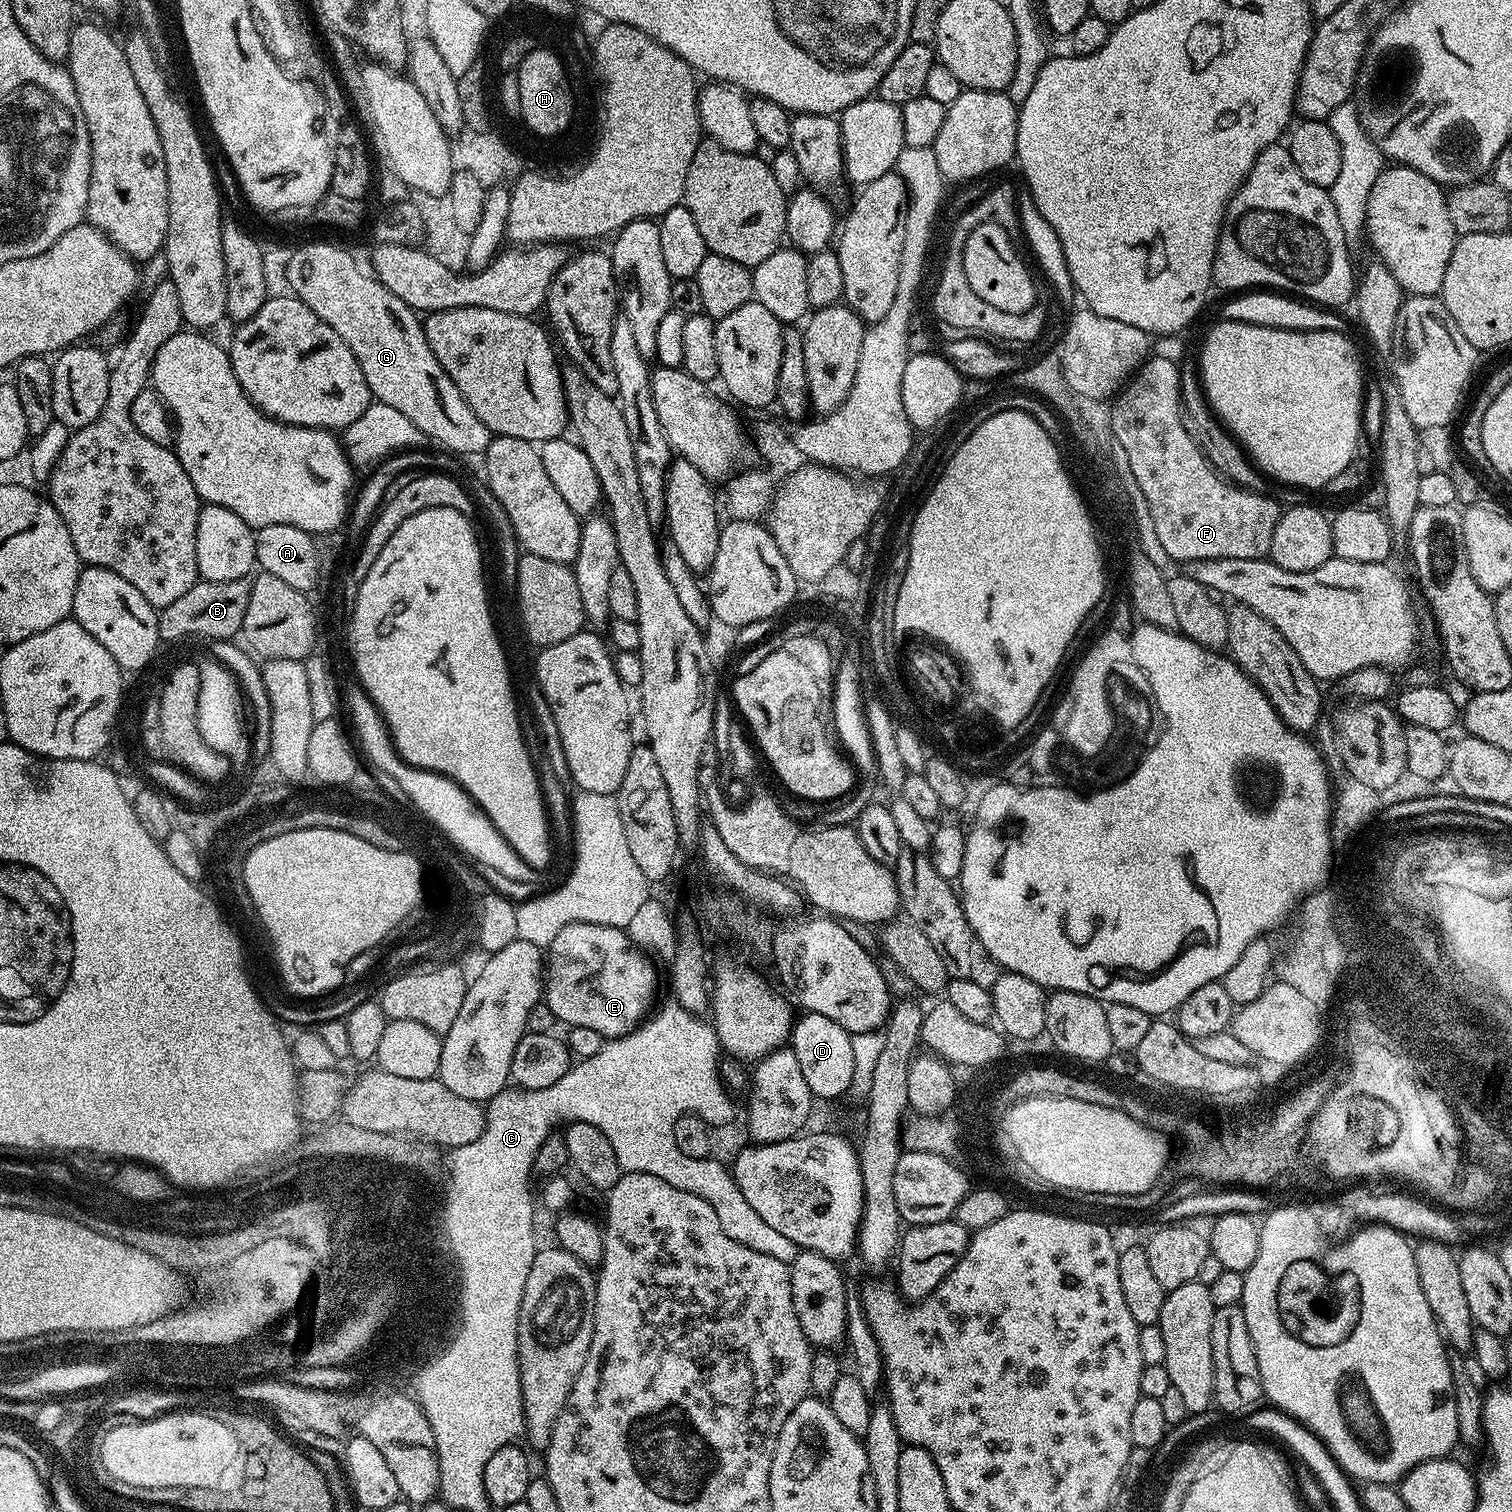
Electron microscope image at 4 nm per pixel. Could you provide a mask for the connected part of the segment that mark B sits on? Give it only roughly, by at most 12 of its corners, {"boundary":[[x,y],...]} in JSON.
{"boundary":[[201,579],[159,613],[160,639],[241,635],[252,580]]}

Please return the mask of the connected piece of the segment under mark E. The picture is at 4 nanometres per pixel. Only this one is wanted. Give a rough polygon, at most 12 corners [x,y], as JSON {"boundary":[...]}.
{"boundary":[[568,924],[543,1003],[569,1029],[625,1036],[656,968],[623,927]]}

